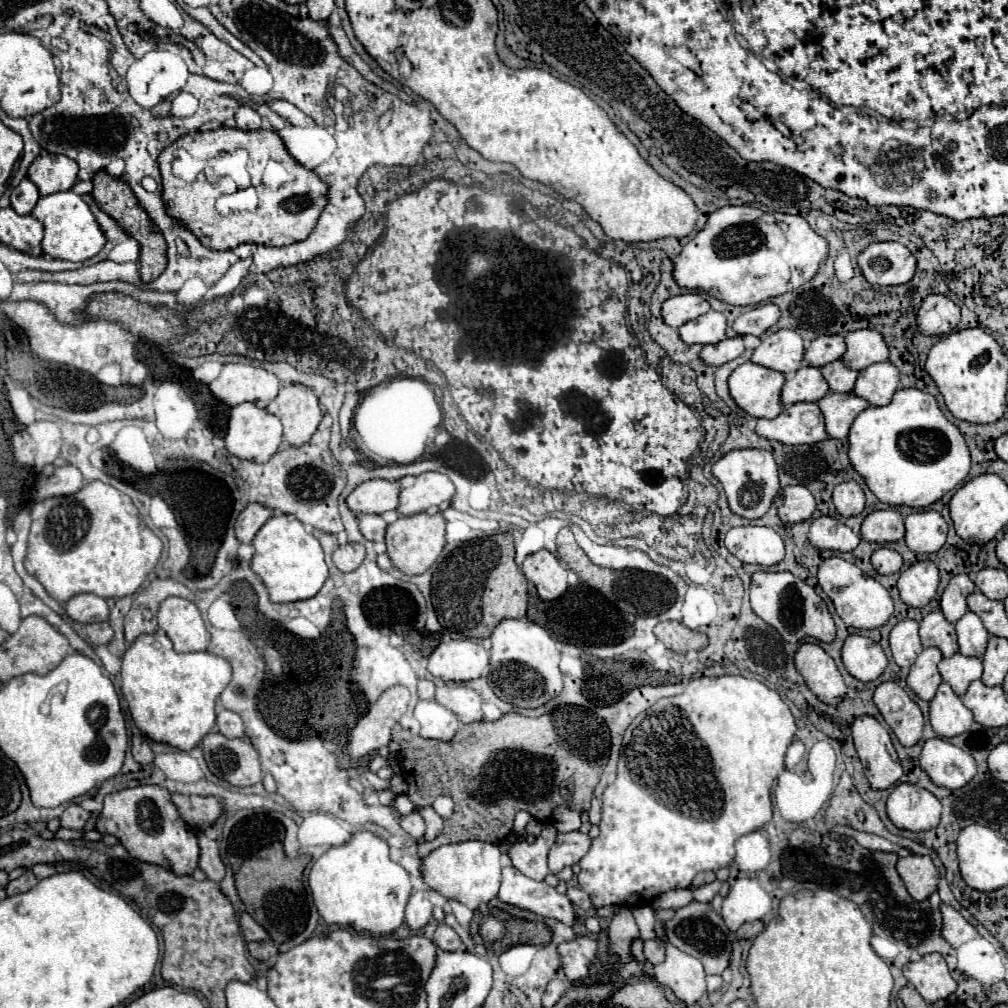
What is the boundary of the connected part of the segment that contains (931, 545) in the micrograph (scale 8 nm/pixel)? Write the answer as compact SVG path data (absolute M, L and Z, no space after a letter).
M935 510L913 512L905 518L905 542L913 552L937 552L947 538L947 522Z

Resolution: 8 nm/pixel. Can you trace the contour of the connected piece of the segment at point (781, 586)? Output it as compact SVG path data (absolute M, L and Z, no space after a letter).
M755 572L751 578L751 608L753 612L771 624L783 640L799 642L803 638L817 638L821 642L833 642L835 622L821 596L791 572Z

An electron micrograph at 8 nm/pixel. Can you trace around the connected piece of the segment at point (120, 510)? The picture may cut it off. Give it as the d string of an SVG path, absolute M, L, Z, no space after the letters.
M89 482L77 494L35 502L31 508L31 520L25 568L43 584L45 592L63 606L63 610L67 600L81 592L91 592L103 598L131 596L155 568L163 548L161 540L141 524L139 510L131 498L105 482Z

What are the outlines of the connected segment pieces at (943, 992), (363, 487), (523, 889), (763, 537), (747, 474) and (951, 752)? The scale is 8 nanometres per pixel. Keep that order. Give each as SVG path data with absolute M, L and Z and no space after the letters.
M925 954L919 962L909 962L903 974L927 1002L947 998L957 990L957 982L941 954Z
M367 480L349 494L347 506L355 514L383 514L397 510L399 494L399 480Z
M505 864L503 868L499 900L517 908L531 910L545 918L555 918L567 926L573 926L577 922L577 912L565 894L559 894L545 882L535 882L523 876L511 864Z
M735 526L725 536L727 550L741 562L775 566L785 556L781 536L767 526Z
M747 448L747 450L731 450L727 452L721 460L717 460L711 468L713 476L723 484L727 492L727 502L729 508L743 518L761 518L775 494L779 492L779 472L777 472L777 462L771 452L767 450L757 450L757 448Z
M943 738L927 740L923 744L919 762L937 786L951 790L965 786L977 774L975 758Z

